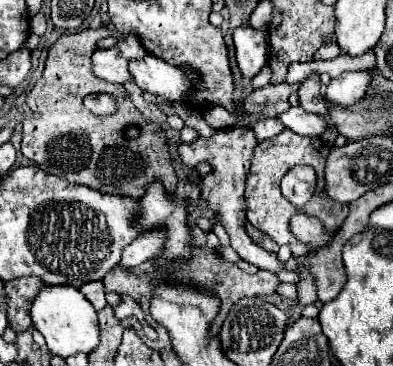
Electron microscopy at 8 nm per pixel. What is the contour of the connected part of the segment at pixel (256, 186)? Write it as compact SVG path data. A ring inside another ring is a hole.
M288 128L274 138L260 142L254 148L250 172L246 178L246 192L244 192L244 198L248 198L246 206L248 206L249 219L247 220L258 230L272 237L278 245L290 246L294 256L304 256L308 244L296 240L296 236L290 232L290 216L298 214L300 210L296 210L296 206L290 206L290 202L284 200L284 196L280 194L280 180L296 164L310 164L316 168L318 178L324 178L324 166L328 154L330 148L324 146L318 136L300 136Z

